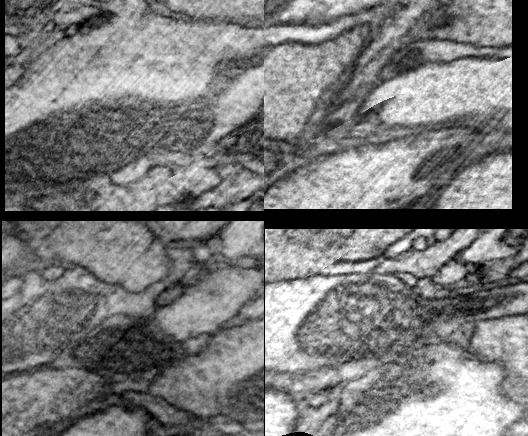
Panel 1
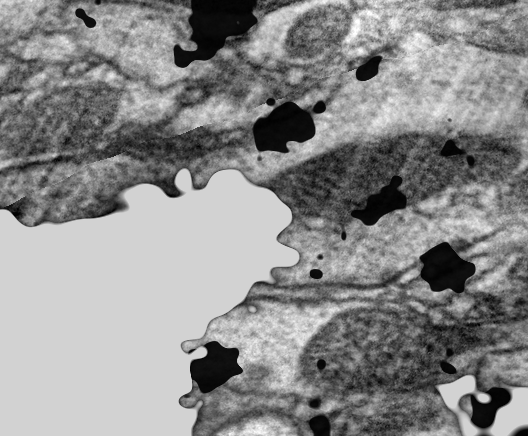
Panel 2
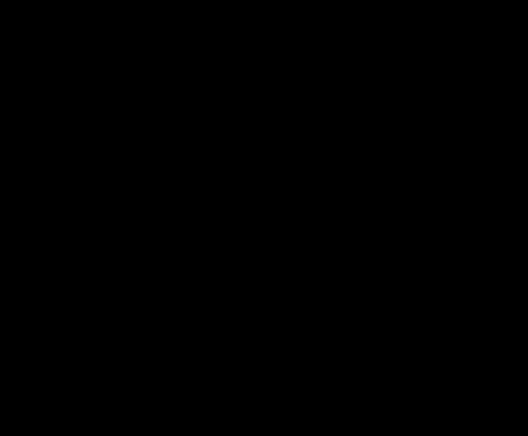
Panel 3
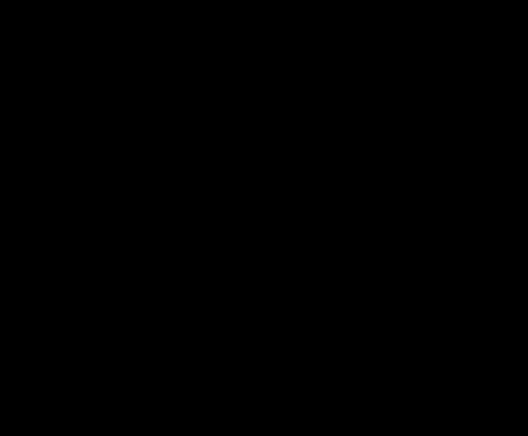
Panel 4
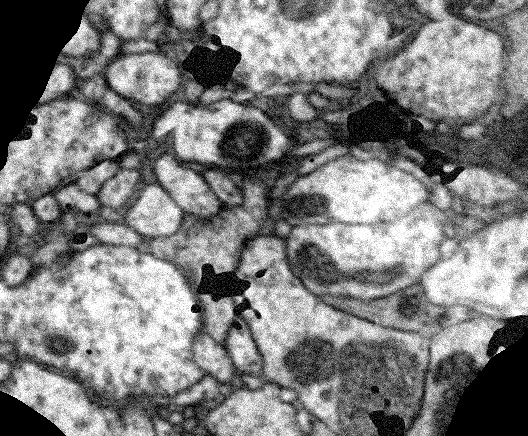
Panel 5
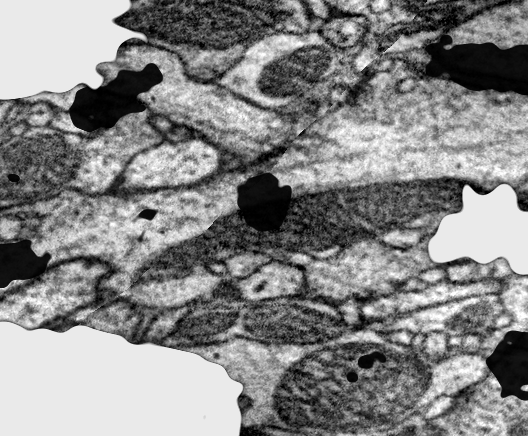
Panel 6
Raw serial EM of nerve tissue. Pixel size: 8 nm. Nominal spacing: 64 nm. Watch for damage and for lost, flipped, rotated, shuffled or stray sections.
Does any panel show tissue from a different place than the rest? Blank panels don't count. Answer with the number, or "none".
5

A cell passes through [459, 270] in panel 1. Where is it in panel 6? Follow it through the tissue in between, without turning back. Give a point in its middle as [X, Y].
[436, 346]

